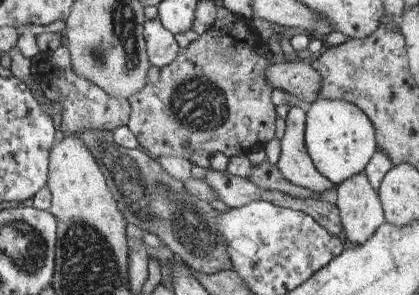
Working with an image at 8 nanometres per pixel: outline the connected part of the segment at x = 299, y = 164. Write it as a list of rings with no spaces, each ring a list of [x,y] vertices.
[[[298,105],[292,106],[285,121],[286,129],[281,139],[281,152],[277,162],[284,179],[314,193],[324,193],[332,189],[334,183],[316,169],[307,151],[306,111]]]

